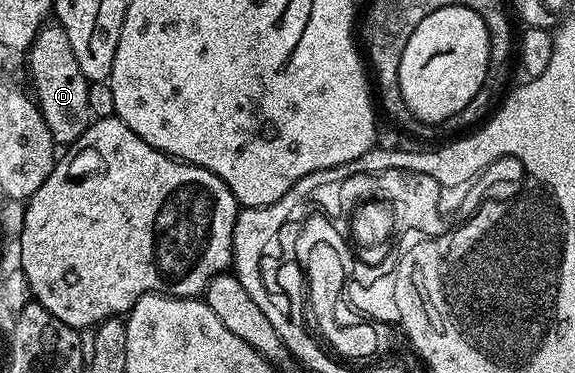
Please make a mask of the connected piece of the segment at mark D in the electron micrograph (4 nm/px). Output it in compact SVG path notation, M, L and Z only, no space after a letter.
M57 23L43 25L25 57L26 65L30 68L30 81L34 84L32 96L44 115L44 123L48 123L48 131L52 131L54 144L58 147L69 147L73 141L80 139L80 135L84 135L84 131L91 123L92 85L87 81L84 71L80 71L80 63L76 63L72 43L68 43L64 27Z

